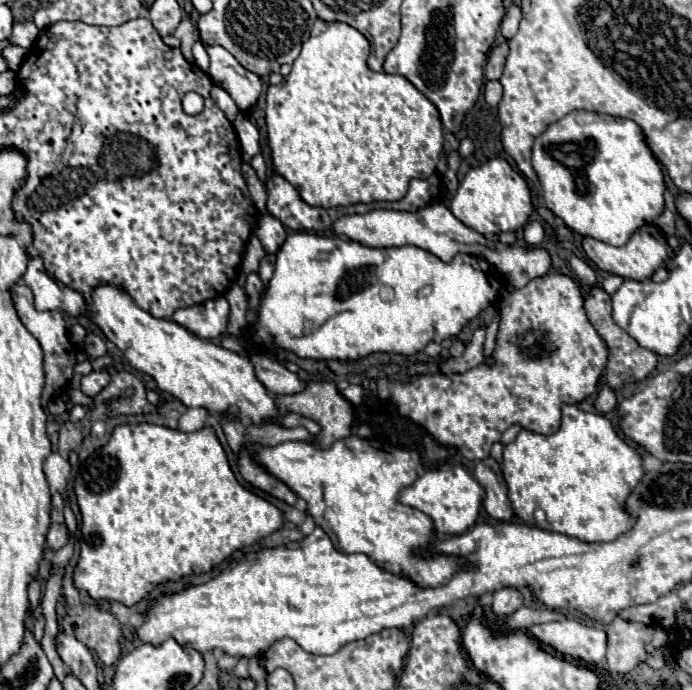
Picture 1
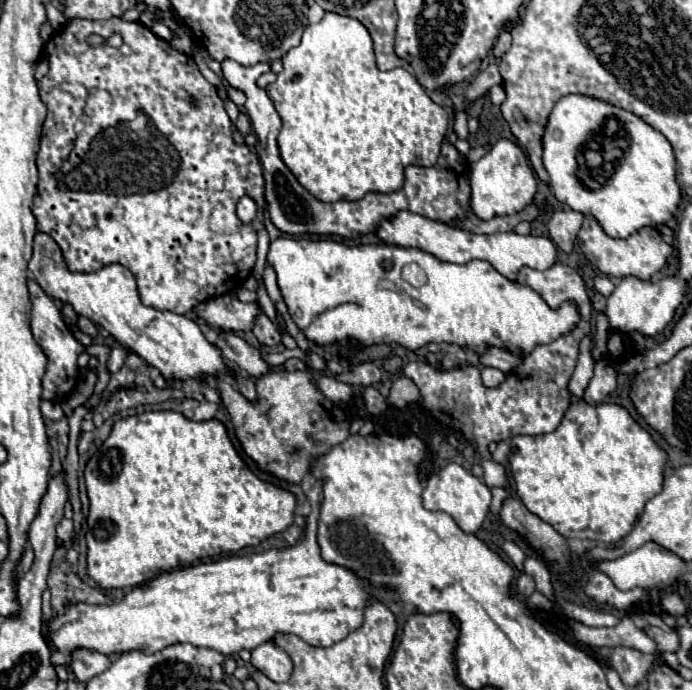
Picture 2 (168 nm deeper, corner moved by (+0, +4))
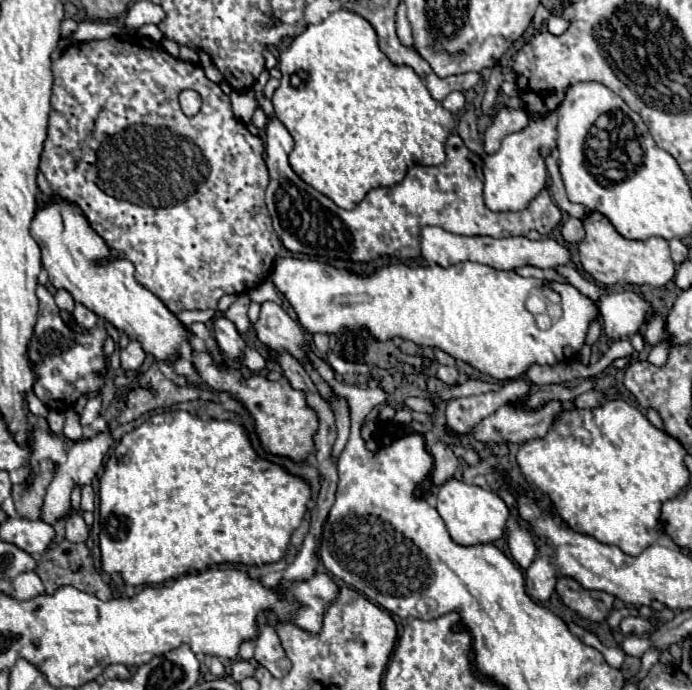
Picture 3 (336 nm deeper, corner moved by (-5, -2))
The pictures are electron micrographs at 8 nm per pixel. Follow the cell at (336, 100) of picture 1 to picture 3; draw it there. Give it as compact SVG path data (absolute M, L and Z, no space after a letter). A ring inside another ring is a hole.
M337 10L333 14L329 14L323 22L319 24L307 24L307 28L295 36L289 46L285 50L281 50L279 54L279 70L281 70L281 84L273 94L273 106L275 106L275 114L279 118L279 122L289 130L289 134L295 140L295 148L289 156L291 168L295 170L295 174L305 180L309 186L313 186L317 192L329 196L337 206L341 208L355 208L369 190L379 188L379 186L393 186L397 182L401 182L407 174L407 168L413 164L425 164L425 166L439 166L445 162L445 140L447 136L453 132L455 128L455 120L451 116L449 110L445 110L441 106L441 102L433 100L429 90L425 88L425 82L415 74L415 70L411 66L397 66L393 64L385 52L381 52L379 44L377 44L377 32L375 28L359 14L349 12L349 10Z

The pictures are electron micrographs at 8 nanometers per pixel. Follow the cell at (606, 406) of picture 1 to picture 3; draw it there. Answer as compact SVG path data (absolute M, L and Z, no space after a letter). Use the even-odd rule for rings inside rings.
M589 390L589 392L581 394L581 396L577 396L577 398L573 400L573 404L575 404L577 408L597 408L601 396L603 396L603 394L597 392L597 390Z

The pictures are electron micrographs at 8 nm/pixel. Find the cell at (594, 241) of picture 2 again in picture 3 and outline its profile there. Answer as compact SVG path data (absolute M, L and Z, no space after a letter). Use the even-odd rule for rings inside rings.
M591 212L583 220L583 226L585 226L585 238L579 242L581 264L585 272L589 272L597 282L605 286L627 282L627 284L649 284L653 288L659 288L673 278L675 264L671 260L667 240L663 238L649 238L643 242L627 240L599 212Z

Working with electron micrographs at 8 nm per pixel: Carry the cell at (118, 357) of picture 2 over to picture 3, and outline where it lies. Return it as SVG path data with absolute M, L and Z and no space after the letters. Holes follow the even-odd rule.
M131 340L129 346L121 352L121 368L137 372L145 360L145 352L137 340Z

